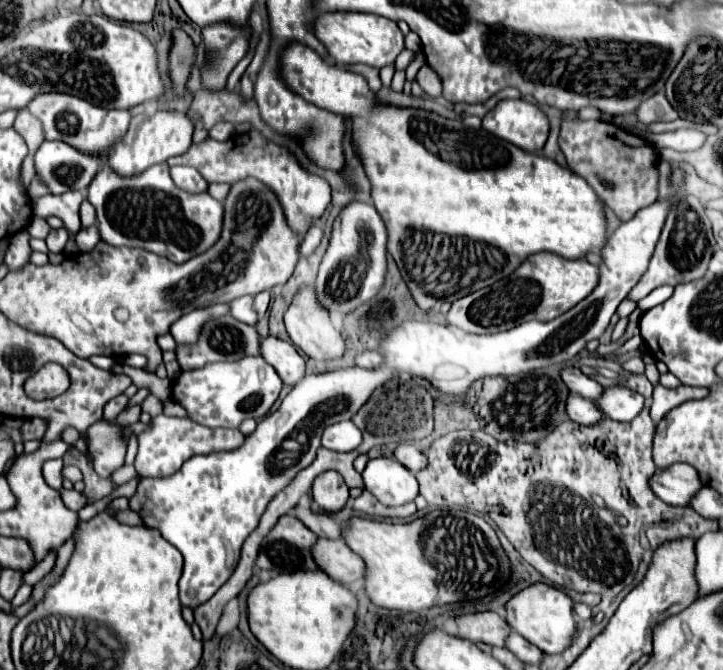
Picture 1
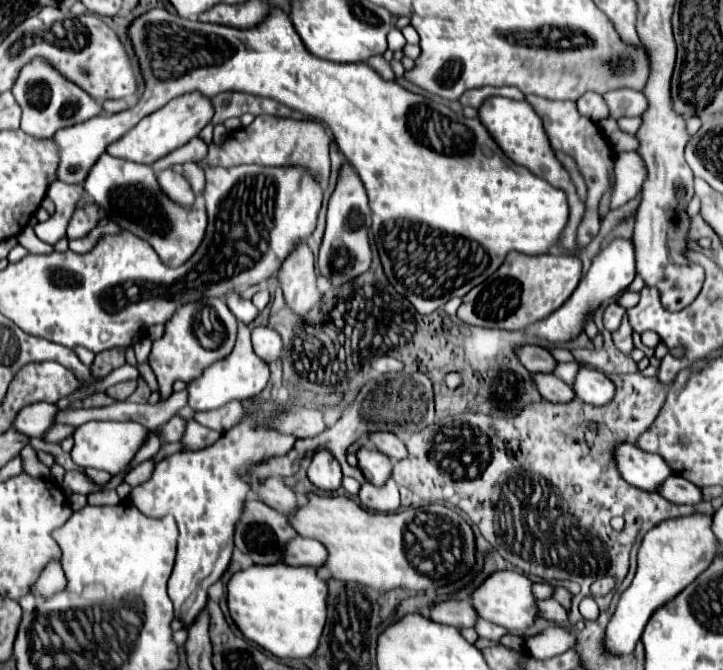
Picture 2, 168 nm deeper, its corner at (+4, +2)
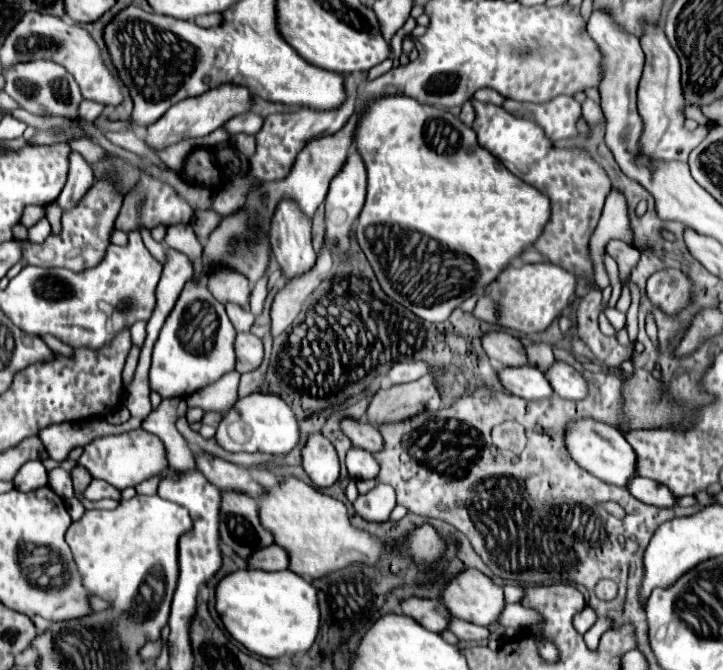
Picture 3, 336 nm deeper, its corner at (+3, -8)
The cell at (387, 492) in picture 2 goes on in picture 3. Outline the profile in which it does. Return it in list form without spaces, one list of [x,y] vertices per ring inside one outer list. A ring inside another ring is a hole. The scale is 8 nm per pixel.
[[[380,482],[370,492],[358,496],[358,500],[354,502],[354,508],[358,510],[358,514],[370,522],[386,522],[394,506],[396,506],[394,488]]]

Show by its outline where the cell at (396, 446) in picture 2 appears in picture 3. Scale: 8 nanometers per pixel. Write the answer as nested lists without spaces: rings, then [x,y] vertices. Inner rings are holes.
[[[344,420],[342,422],[342,430],[344,434],[352,440],[352,444],[356,448],[368,450],[372,454],[384,450],[384,438],[380,434],[380,430],[372,424],[364,424],[364,422],[352,422],[352,420]]]

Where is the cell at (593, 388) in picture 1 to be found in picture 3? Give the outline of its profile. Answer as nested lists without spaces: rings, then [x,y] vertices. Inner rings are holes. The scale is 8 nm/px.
[[[488,332],[484,334],[482,344],[486,354],[500,366],[520,368],[528,364],[528,354],[524,344],[506,332]]]

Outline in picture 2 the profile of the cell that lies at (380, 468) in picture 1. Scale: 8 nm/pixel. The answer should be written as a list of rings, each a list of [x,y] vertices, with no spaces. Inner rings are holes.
[[[359,448],[357,466],[363,472],[363,476],[375,486],[383,486],[385,480],[391,476],[391,460],[385,454],[381,454],[379,450]]]

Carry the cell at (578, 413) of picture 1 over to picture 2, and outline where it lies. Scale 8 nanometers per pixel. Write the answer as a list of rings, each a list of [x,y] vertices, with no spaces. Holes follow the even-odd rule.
[[[533,374],[539,394],[549,402],[569,402],[573,400],[573,388],[559,380],[555,374]]]

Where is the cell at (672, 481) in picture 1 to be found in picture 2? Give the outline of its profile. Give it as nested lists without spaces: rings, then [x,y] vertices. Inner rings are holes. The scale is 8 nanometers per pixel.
[[[621,442],[613,448],[613,458],[619,474],[637,488],[655,492],[657,486],[671,476],[671,468],[665,464],[663,458],[639,450],[639,446]]]

